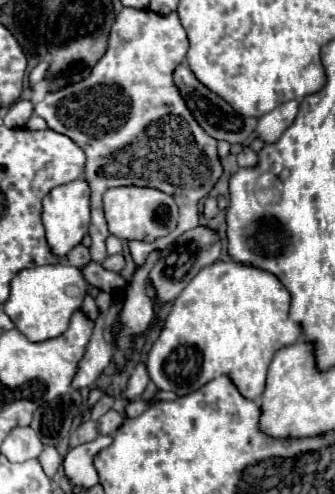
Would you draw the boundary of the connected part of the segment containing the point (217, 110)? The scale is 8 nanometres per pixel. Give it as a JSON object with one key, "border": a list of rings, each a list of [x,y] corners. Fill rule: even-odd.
{"border":[[[186,63],[176,65],[172,79],[174,79],[174,87],[180,91],[180,95],[182,95],[184,103],[186,103],[186,107],[188,107],[190,113],[192,113],[192,117],[198,121],[198,125],[200,125],[210,137],[214,137],[214,139],[224,139],[224,141],[228,141],[228,143],[244,143],[246,137],[250,137],[250,133],[254,133],[254,129],[256,129],[256,125],[258,125],[258,119],[254,119],[254,117],[248,117],[248,119],[246,119],[244,115],[240,115],[238,111],[234,111],[222,97],[218,97],[216,93],[212,93],[208,87],[204,87],[204,85],[196,79],[196,75],[190,71],[190,67],[188,67]]]}

